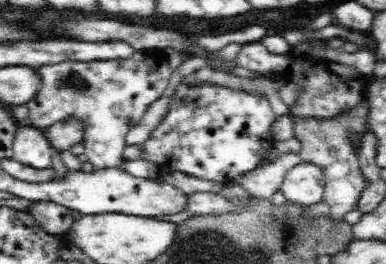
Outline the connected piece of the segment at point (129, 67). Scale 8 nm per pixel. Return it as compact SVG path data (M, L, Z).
M147 48L119 60L91 62L67 61L38 68L42 87L29 106L32 126L45 129L59 120L80 118L86 126L87 160L95 169L119 168L124 158L129 122L138 124L147 107L161 98L170 76L169 61L164 49Z

